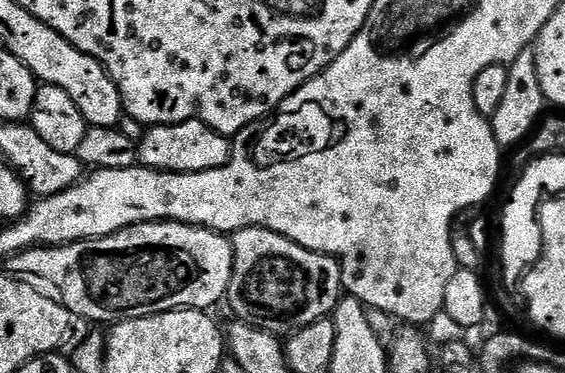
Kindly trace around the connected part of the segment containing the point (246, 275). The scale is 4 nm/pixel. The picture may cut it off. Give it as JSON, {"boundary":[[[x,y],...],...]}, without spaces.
{"boundary":[[[245,228],[233,233],[234,265],[226,300],[237,319],[245,324],[263,328],[279,338],[289,337],[317,320],[325,320],[333,313],[344,295],[342,267],[332,256],[313,252],[267,228]]]}

